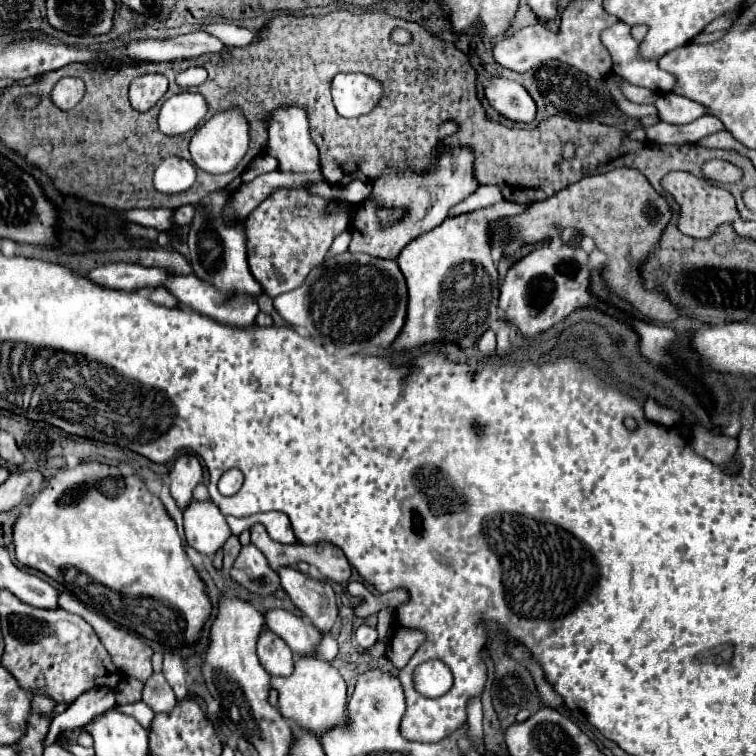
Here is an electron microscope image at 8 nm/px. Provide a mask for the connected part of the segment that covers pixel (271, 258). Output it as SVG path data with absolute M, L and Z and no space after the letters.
M275 190L249 218L243 222L245 226L245 236L247 236L247 260L249 260L249 270L255 276L255 280L263 286L263 292L271 298L291 292L305 282L309 270L313 266L319 266L321 260L325 260L325 254L333 240L348 228L348 218L345 208L349 202L343 199L324 199L319 196L309 194L307 190Z

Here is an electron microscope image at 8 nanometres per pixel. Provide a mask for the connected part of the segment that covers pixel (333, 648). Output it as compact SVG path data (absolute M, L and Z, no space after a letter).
M323 636L323 640L321 640L321 644L319 644L319 650L321 650L321 656L323 656L323 660L327 660L327 662L331 662L335 656L337 656L337 640L333 640L333 638L329 638L329 636Z

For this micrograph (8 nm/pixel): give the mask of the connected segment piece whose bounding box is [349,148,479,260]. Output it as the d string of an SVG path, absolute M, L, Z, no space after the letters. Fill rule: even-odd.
M441 148L441 156L435 162L435 166L425 174L411 174L411 172L397 172L397 170L385 170L385 174L373 182L371 196L361 202L355 208L355 218L351 220L351 244L349 252L363 252L369 256L385 258L385 260L397 260L397 254L413 242L413 238L419 238L421 234L433 230L447 218L447 210L473 194L477 190L477 182L471 174L473 166L473 154L467 148ZM377 208L406 208L407 213L401 222L393 224L391 228L381 228L377 220Z

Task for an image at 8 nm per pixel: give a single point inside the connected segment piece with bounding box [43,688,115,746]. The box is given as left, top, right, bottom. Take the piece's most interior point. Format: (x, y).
(92, 703)

